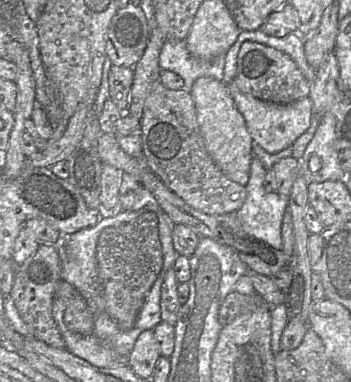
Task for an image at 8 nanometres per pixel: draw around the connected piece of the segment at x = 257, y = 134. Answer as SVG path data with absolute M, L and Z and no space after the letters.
M233 92L236 108L242 114L253 141L270 154L291 146L310 126L312 101L305 97L289 104L276 104L259 100L251 95Z

